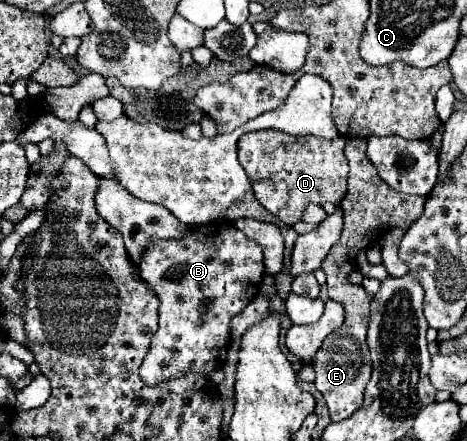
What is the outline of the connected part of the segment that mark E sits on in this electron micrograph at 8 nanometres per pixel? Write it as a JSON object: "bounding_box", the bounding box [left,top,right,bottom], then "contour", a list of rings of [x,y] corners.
{"bounding_box":[312,138,424,422],"contour":[[[348,138],[344,148],[346,160],[350,164],[348,174],[348,194],[340,202],[342,214],[344,214],[344,228],[340,240],[332,246],[330,254],[322,262],[322,270],[326,272],[328,296],[344,306],[346,318],[344,324],[326,336],[322,348],[312,358],[314,370],[316,370],[316,388],[322,392],[332,422],[340,422],[348,416],[352,416],[364,400],[364,388],[372,374],[372,360],[370,350],[366,344],[366,330],[370,322],[370,300],[372,296],[360,288],[354,286],[348,276],[352,270],[356,270],[356,254],[362,248],[368,248],[376,244],[376,240],[382,236],[382,232],[388,232],[394,226],[406,226],[406,222],[416,220],[424,210],[424,196],[406,196],[382,182],[378,178],[378,172],[374,164],[366,158],[366,138]]]}

